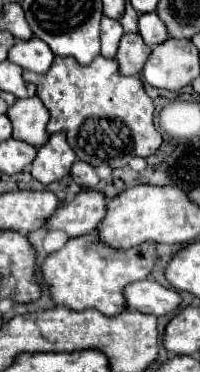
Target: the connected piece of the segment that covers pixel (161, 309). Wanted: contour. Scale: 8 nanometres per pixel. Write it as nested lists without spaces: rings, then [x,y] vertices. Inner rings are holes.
[[[138,280],[124,288],[124,300],[130,310],[164,316],[174,312],[182,298],[176,290],[164,288],[154,280]]]

